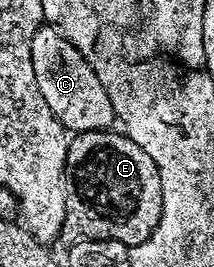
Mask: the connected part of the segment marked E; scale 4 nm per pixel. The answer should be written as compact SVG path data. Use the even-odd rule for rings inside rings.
M121 130L79 131L70 139L66 158L66 212L60 236L63 244L79 243L84 239L111 239L132 248L148 241L152 229L160 221L162 186L156 161L136 145Z

